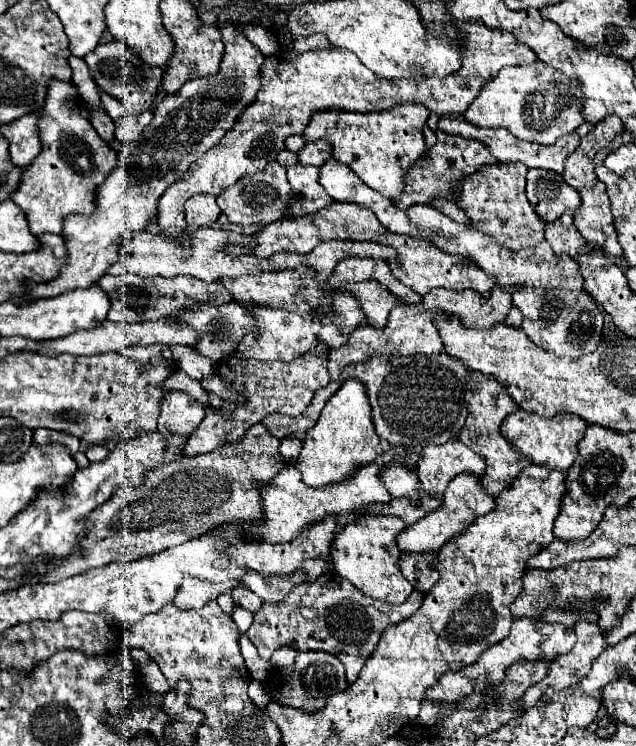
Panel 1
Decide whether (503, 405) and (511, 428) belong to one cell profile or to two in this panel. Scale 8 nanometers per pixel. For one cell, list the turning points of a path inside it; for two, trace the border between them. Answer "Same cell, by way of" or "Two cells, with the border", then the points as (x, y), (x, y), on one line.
Two cells, with the border (519, 408), (504, 419), (501, 432), (508, 440), (510, 447), (518, 455), (523, 455), (531, 460), (531, 464)

